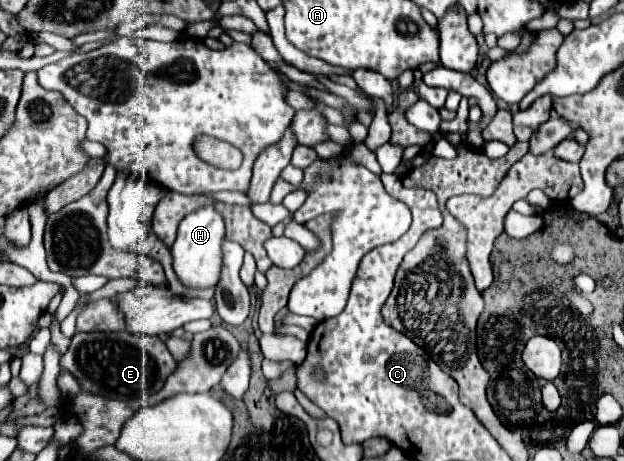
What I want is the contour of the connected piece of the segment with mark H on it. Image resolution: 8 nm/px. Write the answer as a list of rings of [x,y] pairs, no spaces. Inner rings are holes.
[[[200,207],[190,213],[178,227],[178,237],[172,245],[172,267],[178,281],[192,289],[214,287],[220,277],[220,247],[224,241],[224,221],[214,207]]]

